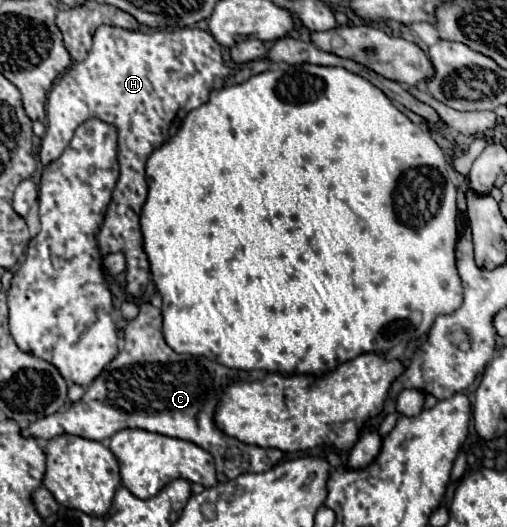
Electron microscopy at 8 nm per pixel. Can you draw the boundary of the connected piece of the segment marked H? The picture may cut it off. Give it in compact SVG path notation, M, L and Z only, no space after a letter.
M98 26L98 30L92 36L92 48L84 62L74 64L70 70L66 70L60 80L54 82L52 92L48 94L46 102L46 118L48 128L42 138L40 146L40 162L42 166L48 166L70 144L74 130L86 122L88 118L98 118L106 124L116 126L118 130L118 164L120 164L120 178L112 190L112 200L104 212L104 222L98 230L98 250L100 256L106 258L108 254L122 252L126 256L126 296L132 300L142 300L144 290L150 282L148 272L148 260L142 248L142 232L140 232L140 210L148 196L148 182L146 182L146 160L154 148L158 148L162 142L172 138L176 130L180 128L186 114L200 104L208 100L210 90L218 90L226 84L226 80L236 74L236 68L228 68L222 60L220 44L212 38L210 32L204 32L200 28L174 28L174 30L156 30L156 32L134 32L124 30L120 26Z

